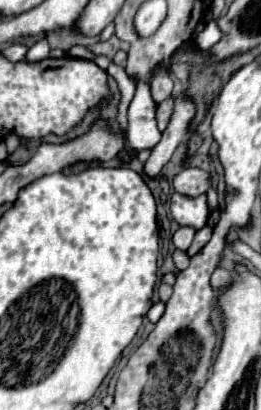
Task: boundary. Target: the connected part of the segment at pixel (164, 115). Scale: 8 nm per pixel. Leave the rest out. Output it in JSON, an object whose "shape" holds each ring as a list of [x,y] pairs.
{"shape":[[[163,100],[161,104],[157,104],[157,120],[159,120],[159,130],[165,130],[165,124],[169,122],[173,110],[173,100]]]}

